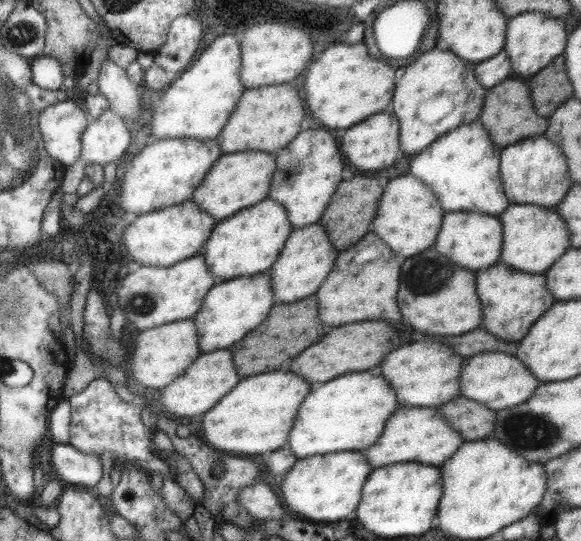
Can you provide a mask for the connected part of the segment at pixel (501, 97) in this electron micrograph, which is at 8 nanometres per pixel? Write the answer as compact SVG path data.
M507 78L499 85L487 90L480 121L489 131L492 143L501 149L525 140L527 137L542 135L549 125L549 119L541 117L536 112L530 86L513 78Z

